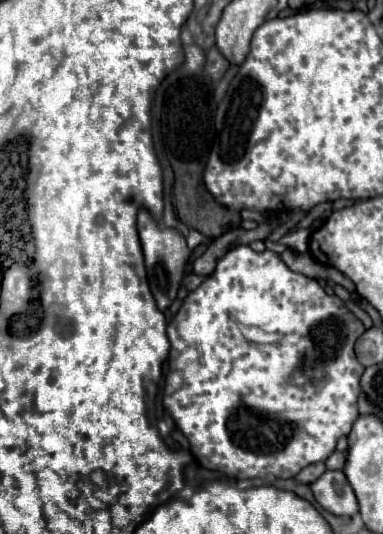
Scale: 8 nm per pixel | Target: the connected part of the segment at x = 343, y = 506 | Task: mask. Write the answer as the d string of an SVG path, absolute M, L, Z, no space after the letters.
M325 471L311 483L311 491L315 501L337 517L353 517L359 509L355 493L343 471Z

